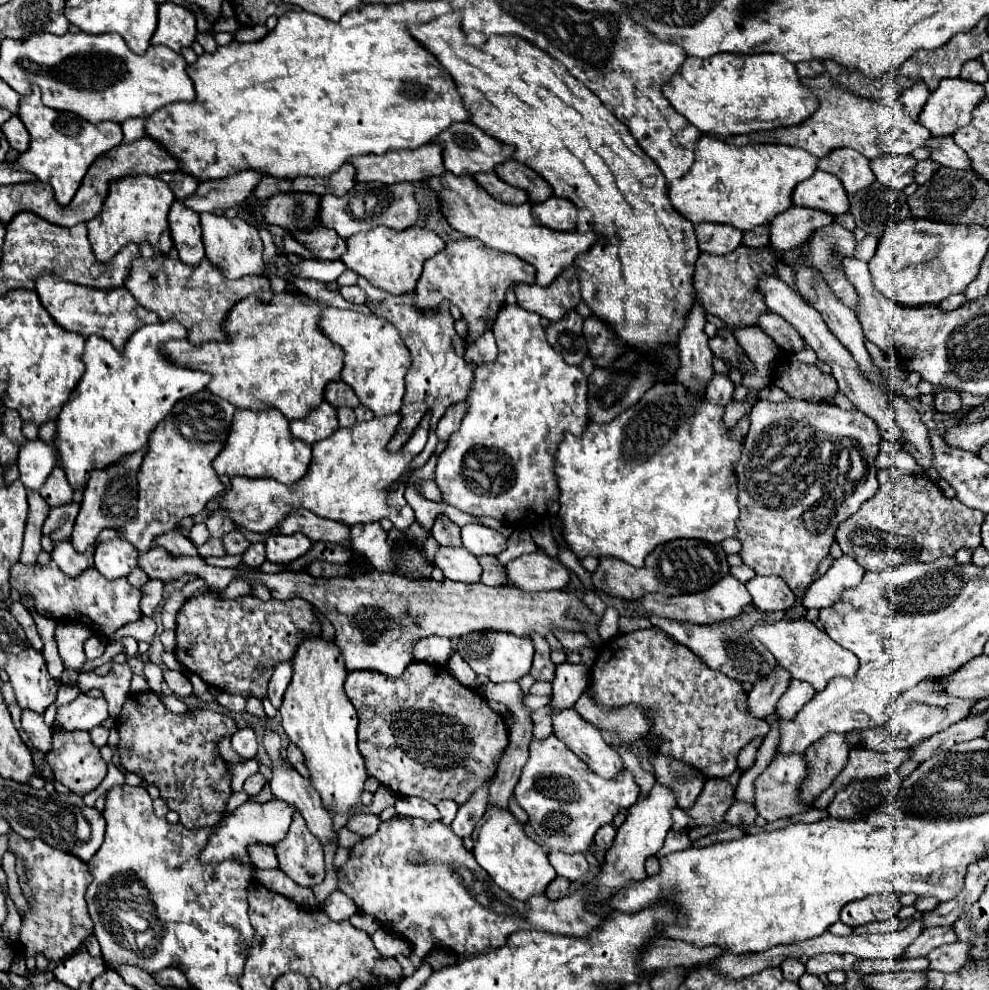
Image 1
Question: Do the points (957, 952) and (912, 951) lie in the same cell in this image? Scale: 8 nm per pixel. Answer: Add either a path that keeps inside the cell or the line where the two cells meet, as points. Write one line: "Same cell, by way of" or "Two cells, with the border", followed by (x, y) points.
Two cells, with the border (926, 957), (934, 948), (940, 947), (941, 945), (946, 945), (947, 943), (954, 943), (956, 940)

